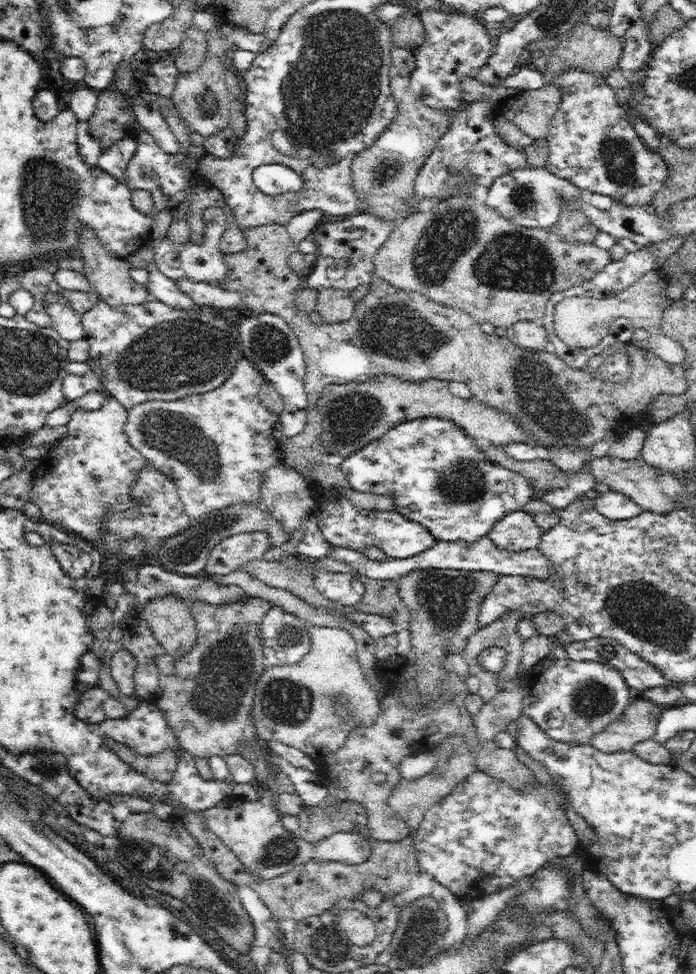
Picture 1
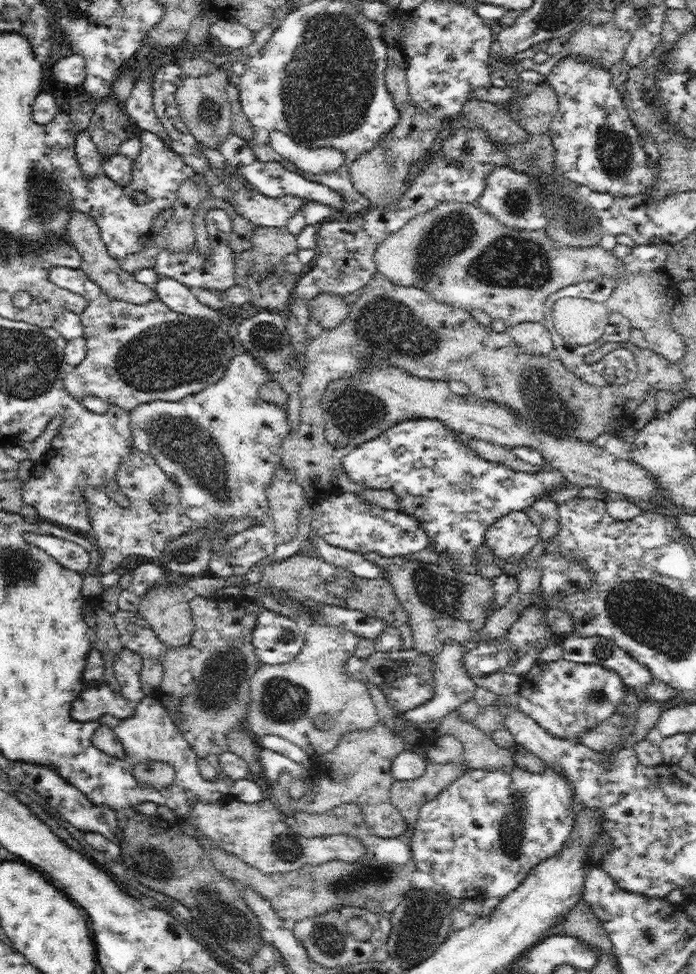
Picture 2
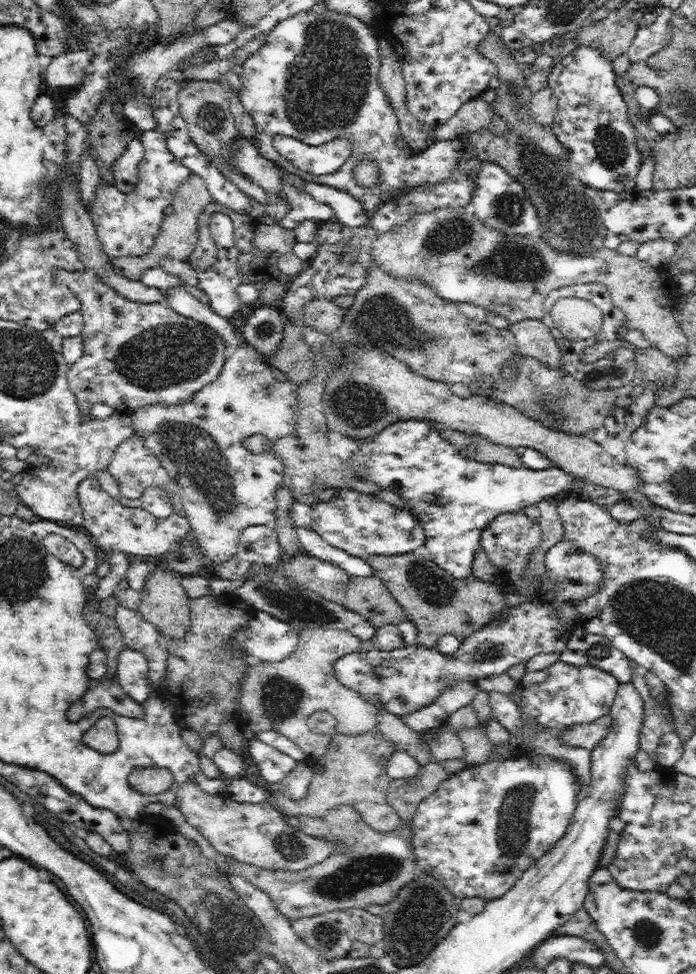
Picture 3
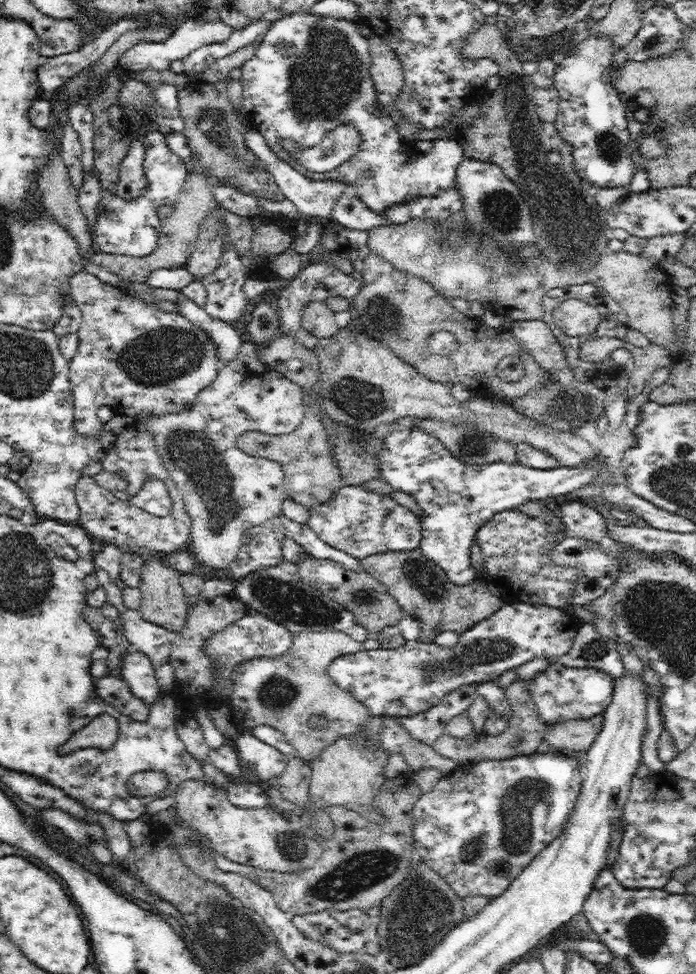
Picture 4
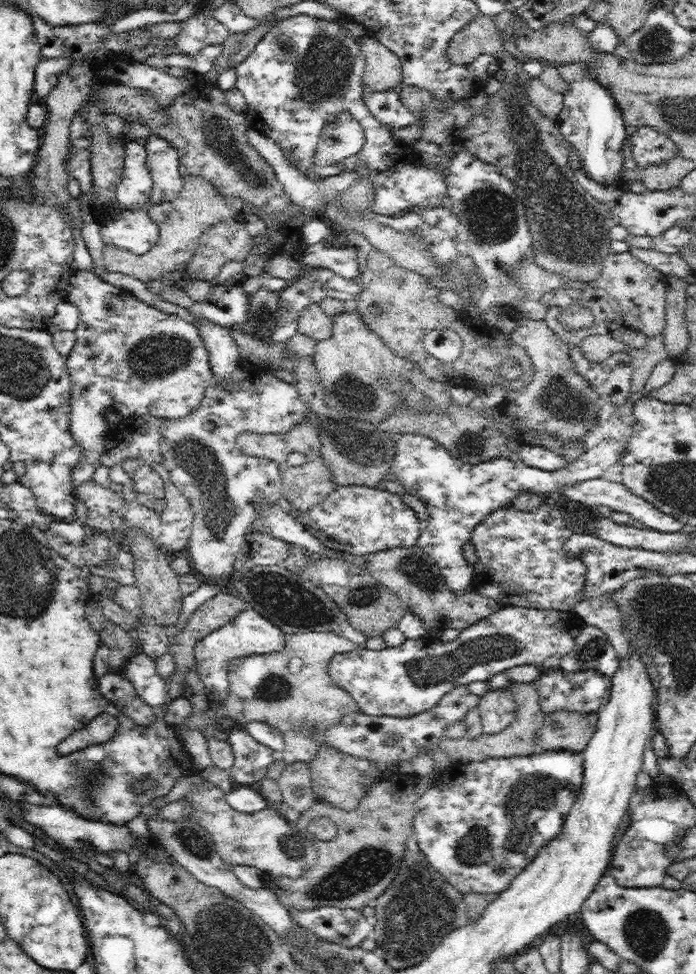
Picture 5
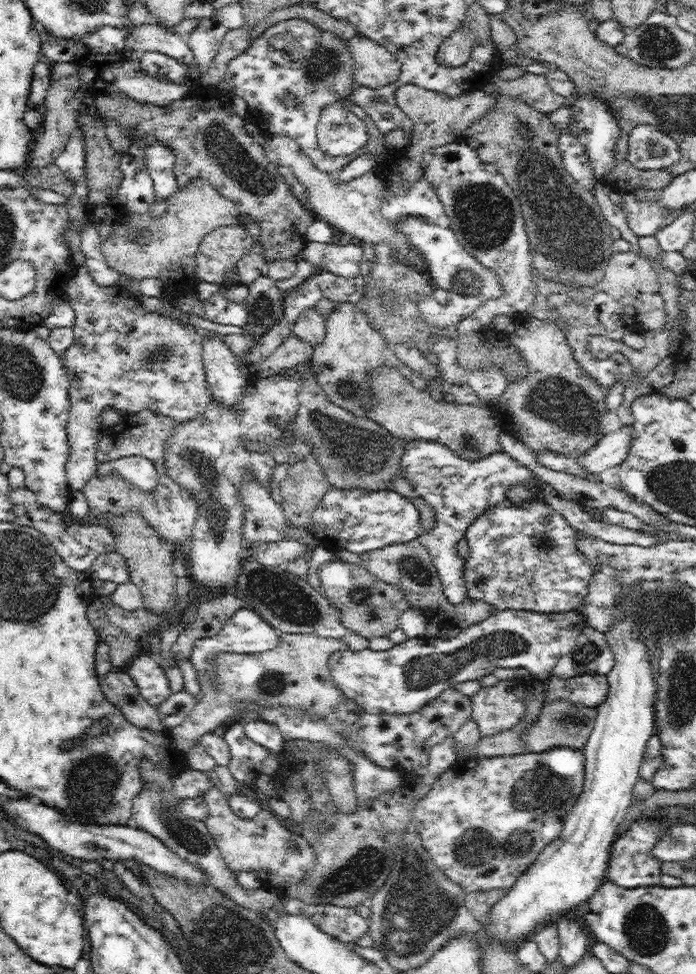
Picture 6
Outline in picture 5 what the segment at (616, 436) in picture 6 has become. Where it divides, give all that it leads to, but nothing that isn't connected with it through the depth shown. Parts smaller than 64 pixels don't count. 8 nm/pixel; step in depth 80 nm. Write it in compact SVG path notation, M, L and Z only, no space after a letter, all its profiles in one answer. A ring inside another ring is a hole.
M408 433L391 437L396 454L390 478L400 481L404 491L418 497L429 512L428 526L421 530L417 545L438 565L446 584L456 595L472 587L472 565L466 560L462 548L470 541L470 534L476 524L480 524L494 510L511 506L512 500L520 494L550 495L562 492L564 486L601 478L607 468L616 462L620 463L625 451L625 446L604 439L595 447L586 449L582 456L568 463L567 467L543 471L517 457L498 456L479 465L466 464L452 456L436 439Z

